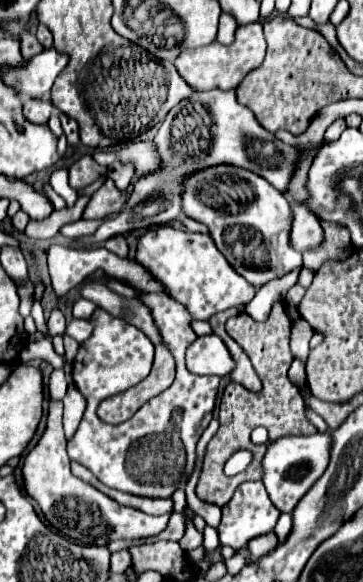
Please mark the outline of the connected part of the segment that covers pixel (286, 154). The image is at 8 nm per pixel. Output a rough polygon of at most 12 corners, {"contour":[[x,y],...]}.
{"contour":[[236,88],[194,92],[164,118],[164,166],[134,184],[126,230],[182,214],[180,182],[230,162],[284,192],[296,150]]}

